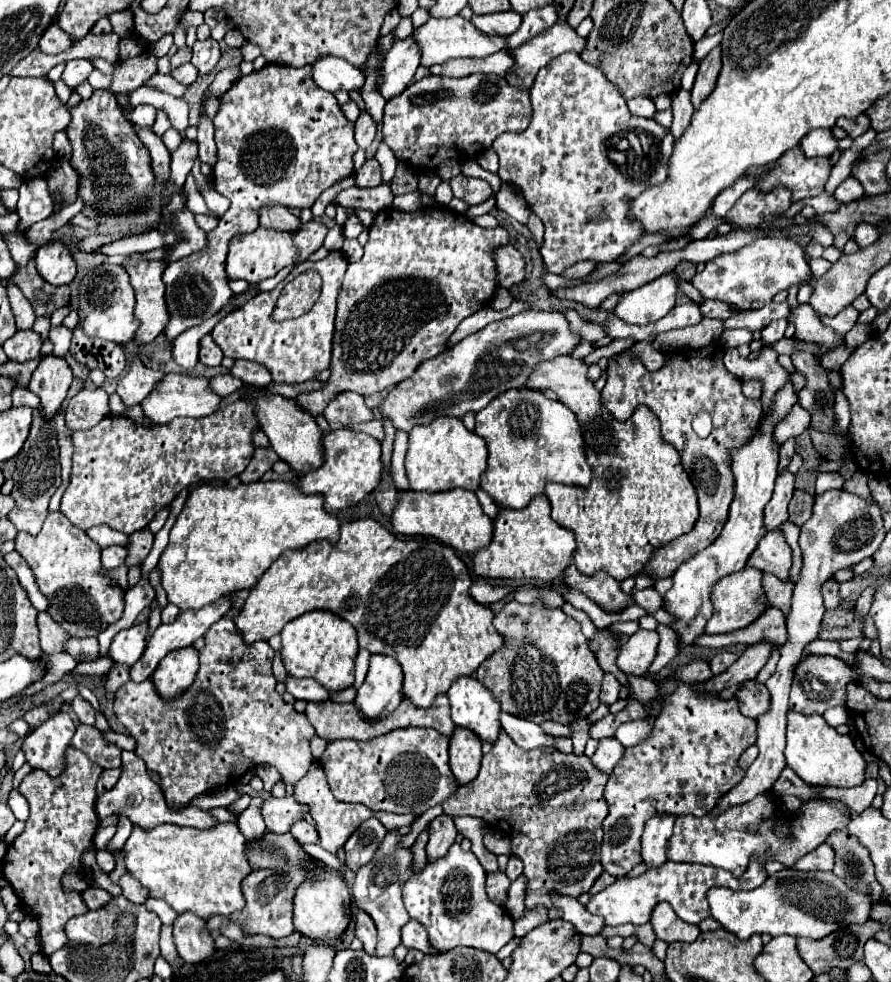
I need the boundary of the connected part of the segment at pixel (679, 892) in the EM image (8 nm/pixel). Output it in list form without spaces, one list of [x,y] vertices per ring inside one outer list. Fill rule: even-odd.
[[[755,857],[751,859],[751,867],[739,879],[733,875],[727,875],[727,871],[717,869],[717,867],[665,861],[661,867],[653,867],[639,877],[617,879],[613,885],[605,887],[603,891],[599,891],[597,895],[593,895],[589,899],[587,911],[593,915],[601,915],[605,919],[605,925],[625,925],[625,923],[643,925],[649,921],[653,907],[661,901],[667,901],[667,903],[671,903],[671,907],[677,911],[677,915],[683,921],[697,925],[699,921],[709,917],[709,905],[705,899],[705,893],[709,887],[723,885],[723,887],[731,887],[731,889],[753,889],[753,887],[759,887],[765,879],[767,879],[765,867],[759,861],[755,861]]]

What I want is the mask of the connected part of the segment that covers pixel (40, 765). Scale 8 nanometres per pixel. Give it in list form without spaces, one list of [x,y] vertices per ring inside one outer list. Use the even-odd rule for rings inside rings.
[[[53,711],[49,719],[33,729],[25,741],[23,751],[27,763],[33,769],[45,769],[51,775],[59,775],[65,767],[65,749],[71,745],[71,737],[75,735],[75,723],[67,713]]]

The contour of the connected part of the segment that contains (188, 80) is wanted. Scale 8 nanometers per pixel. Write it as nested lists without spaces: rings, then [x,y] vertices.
[[[185,63],[185,65],[177,67],[177,69],[173,69],[171,77],[177,79],[179,83],[183,83],[183,85],[191,85],[197,79],[197,71],[195,71],[195,67],[191,63]]]

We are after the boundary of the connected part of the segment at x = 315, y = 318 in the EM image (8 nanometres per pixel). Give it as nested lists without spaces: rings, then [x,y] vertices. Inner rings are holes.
[[[329,251],[329,255],[317,263],[311,263],[311,261],[299,263],[289,277],[295,277],[307,269],[317,269],[323,275],[323,289],[313,309],[293,321],[269,321],[283,285],[277,285],[273,291],[255,295],[241,309],[235,309],[227,317],[223,317],[211,331],[213,339],[217,341],[225,357],[257,361],[271,371],[273,383],[287,383],[287,385],[313,381],[317,373],[321,373],[323,369],[329,369],[331,345],[333,345],[331,341],[335,331],[337,295],[341,291],[343,275],[347,271],[347,259],[341,251]]]

